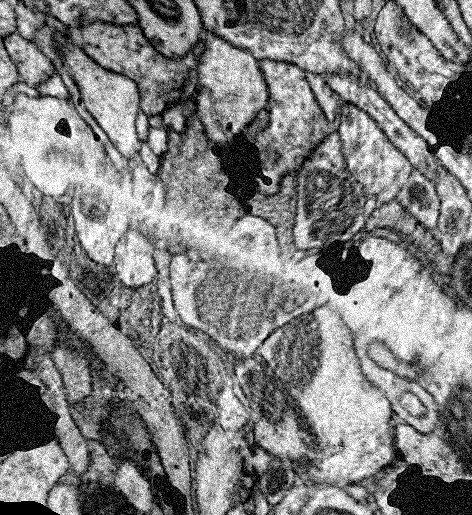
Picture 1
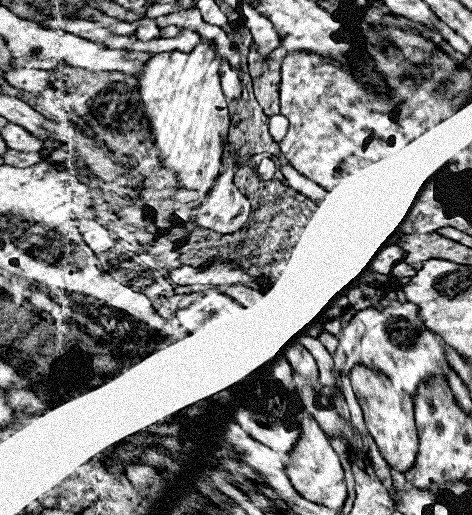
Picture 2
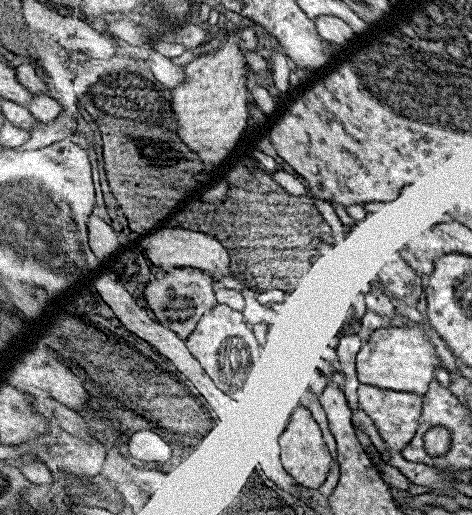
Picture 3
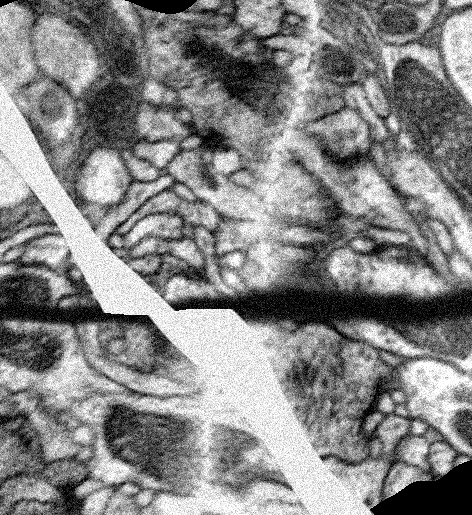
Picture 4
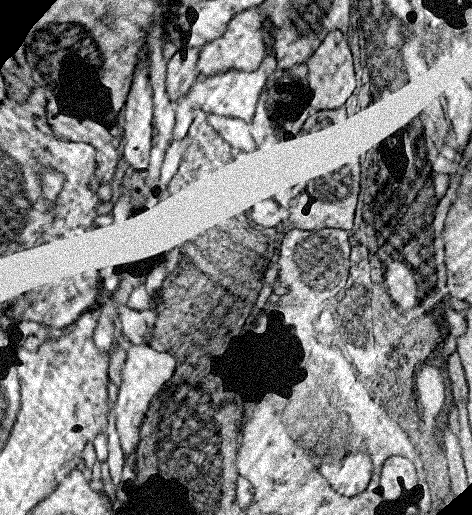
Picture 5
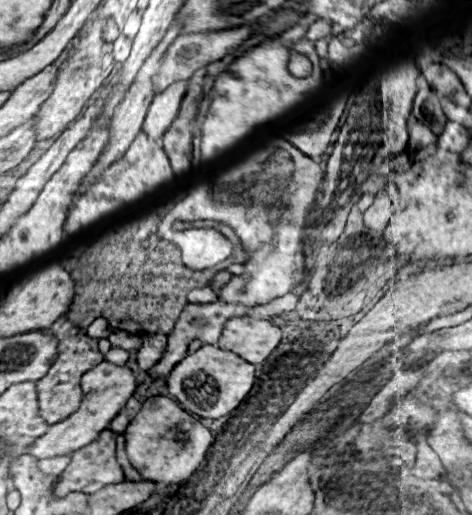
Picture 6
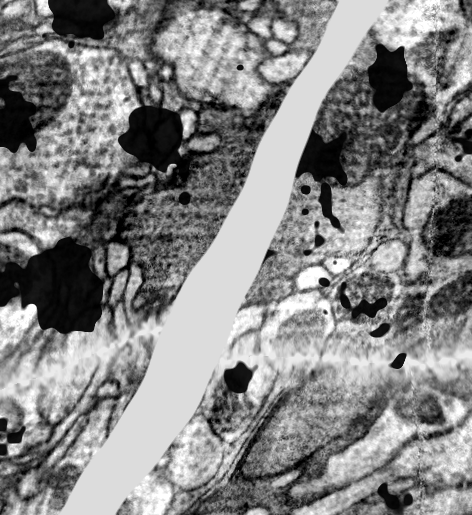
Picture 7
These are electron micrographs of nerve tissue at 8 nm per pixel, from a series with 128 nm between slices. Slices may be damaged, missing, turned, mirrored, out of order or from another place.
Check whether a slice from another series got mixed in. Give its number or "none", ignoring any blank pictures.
4

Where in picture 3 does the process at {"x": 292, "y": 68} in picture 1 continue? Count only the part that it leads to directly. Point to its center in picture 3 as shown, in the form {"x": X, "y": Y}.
{"x": 418, "y": 246}

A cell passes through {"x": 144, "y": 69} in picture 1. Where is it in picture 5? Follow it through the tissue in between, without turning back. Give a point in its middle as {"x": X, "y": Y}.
{"x": 241, "y": 48}

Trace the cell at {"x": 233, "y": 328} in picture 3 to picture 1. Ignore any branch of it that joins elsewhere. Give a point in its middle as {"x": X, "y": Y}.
{"x": 100, "y": 240}

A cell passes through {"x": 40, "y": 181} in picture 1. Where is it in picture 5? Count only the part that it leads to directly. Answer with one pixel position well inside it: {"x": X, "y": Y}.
{"x": 332, "y": 76}

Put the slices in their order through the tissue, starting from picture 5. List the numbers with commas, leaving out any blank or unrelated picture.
5, 7, 3, 2, 6, 1

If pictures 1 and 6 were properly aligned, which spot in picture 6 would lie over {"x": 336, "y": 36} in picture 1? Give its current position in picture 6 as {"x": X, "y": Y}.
{"x": 14, "y": 237}

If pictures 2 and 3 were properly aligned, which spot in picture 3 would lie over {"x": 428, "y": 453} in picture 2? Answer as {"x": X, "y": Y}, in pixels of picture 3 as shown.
{"x": 427, "y": 438}

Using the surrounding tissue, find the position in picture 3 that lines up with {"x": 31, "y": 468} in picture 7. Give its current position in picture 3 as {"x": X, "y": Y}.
{"x": 413, "y": 489}

